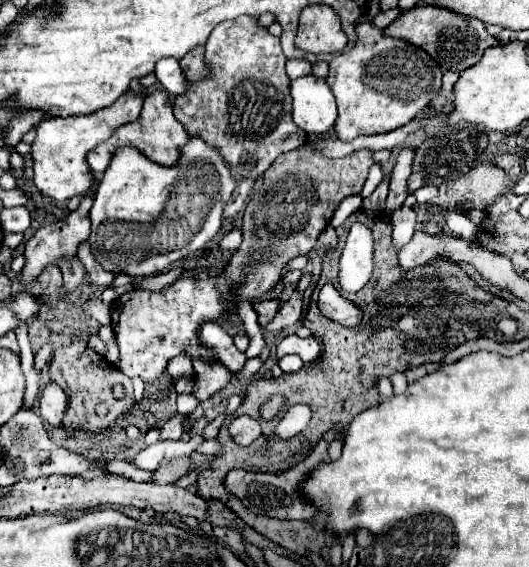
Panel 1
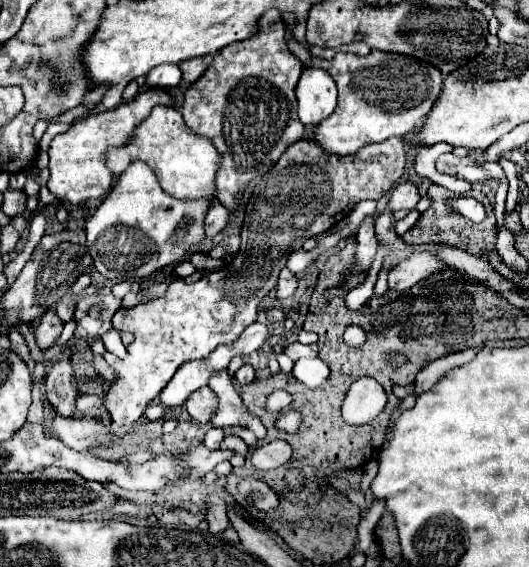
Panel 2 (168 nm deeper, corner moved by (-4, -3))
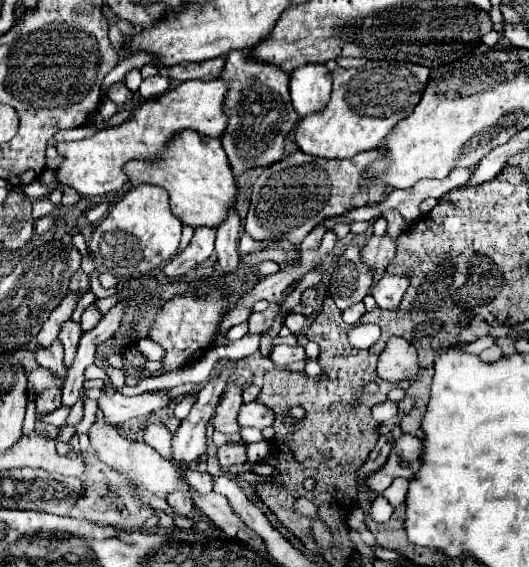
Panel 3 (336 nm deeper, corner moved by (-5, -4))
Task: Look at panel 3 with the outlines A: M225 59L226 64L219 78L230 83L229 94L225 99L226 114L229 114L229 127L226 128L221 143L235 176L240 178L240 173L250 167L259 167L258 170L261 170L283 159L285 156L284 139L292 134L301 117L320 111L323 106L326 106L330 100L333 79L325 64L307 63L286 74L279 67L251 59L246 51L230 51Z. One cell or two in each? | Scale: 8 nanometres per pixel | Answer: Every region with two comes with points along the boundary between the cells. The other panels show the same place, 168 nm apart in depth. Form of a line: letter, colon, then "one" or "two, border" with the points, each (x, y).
A: two, border (289, 74), (287, 86), (291, 106), (301, 116)

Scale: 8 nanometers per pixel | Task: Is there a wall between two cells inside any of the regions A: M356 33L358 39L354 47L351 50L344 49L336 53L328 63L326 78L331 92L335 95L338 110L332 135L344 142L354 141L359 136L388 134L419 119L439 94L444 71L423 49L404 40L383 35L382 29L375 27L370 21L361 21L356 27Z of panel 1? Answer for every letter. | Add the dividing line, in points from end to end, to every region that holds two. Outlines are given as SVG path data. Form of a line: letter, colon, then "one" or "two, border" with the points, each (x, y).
A: one

